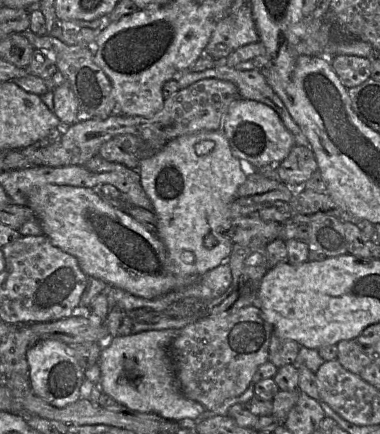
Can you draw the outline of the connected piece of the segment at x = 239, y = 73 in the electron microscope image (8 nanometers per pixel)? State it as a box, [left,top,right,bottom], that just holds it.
[177,65,310,148]

